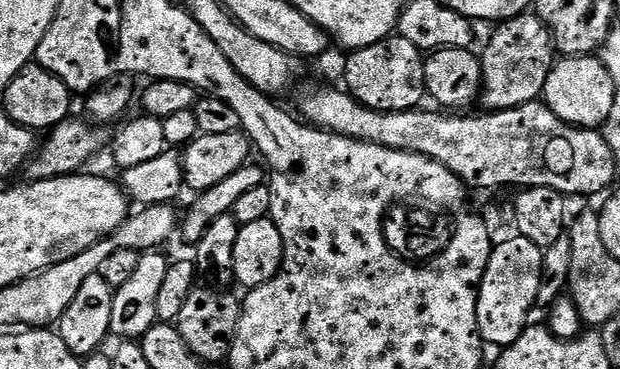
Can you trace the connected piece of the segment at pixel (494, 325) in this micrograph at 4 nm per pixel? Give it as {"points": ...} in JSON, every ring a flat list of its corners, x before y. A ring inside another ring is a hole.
{"points":[[512,234,512,239,507,239,504,243,496,242,491,248,489,265,485,269,485,277,479,286,479,296,477,297,477,325,479,335,484,344,495,346,495,349,502,349,513,345,517,337,529,325,527,319,531,315,531,310,537,307,537,289,541,289,541,277,543,276,543,252,544,248,533,245,524,235]]}

